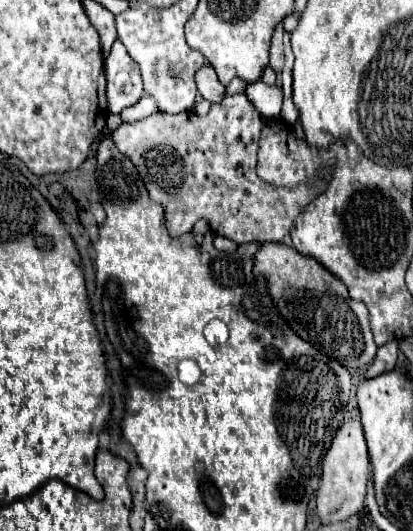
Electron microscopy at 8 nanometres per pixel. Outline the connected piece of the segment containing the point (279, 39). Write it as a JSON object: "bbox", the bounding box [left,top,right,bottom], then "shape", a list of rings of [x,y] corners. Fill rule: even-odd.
{"bbox":[271,26,283,74],"shape":[[[277,26],[271,42],[271,68],[281,74],[283,70],[283,26]]]}

